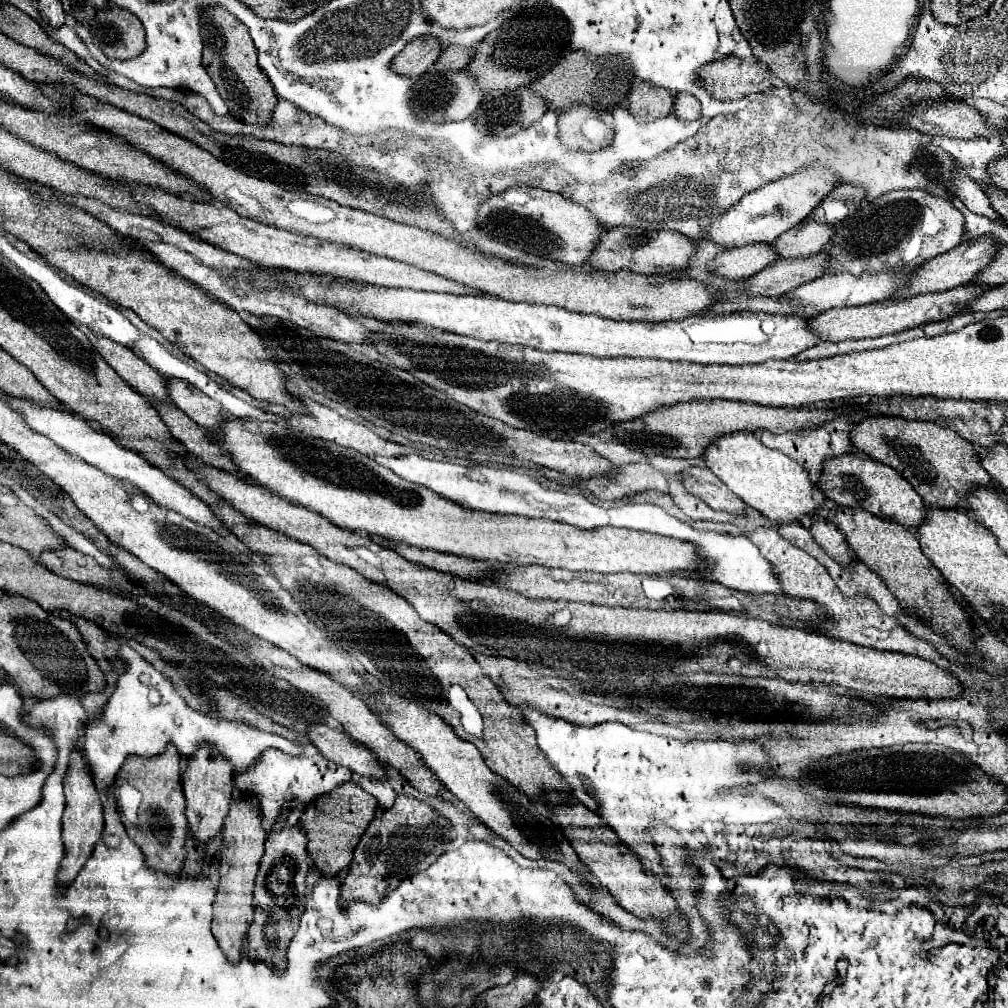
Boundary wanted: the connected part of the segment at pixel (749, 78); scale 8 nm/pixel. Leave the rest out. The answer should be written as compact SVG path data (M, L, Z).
M726 56L722 60L714 60L706 64L704 70L698 72L702 86L720 100L734 100L748 96L752 92L772 90L772 82L768 80L770 68L760 60L744 60L738 56Z

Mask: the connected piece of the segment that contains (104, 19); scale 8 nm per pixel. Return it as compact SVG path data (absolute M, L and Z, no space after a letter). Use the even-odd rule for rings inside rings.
M110 4L96 12L90 26L94 44L108 58L126 60L144 50L144 26L126 8Z

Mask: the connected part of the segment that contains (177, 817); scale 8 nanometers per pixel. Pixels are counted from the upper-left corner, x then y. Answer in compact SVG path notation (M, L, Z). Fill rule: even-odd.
M168 744L164 754L158 754L156 758L138 758L128 756L128 762L120 768L120 778L134 784L142 794L142 804L138 808L138 822L124 822L128 836L140 846L140 850L146 856L148 866L178 874L182 868L182 862L186 858L184 840L188 836L188 822L184 814L184 792L180 782L180 770L182 770L182 758L176 750L176 746Z

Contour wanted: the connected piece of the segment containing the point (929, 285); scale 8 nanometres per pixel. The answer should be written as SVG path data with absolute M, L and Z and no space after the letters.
M974 238L974 240L964 240L960 246L948 250L946 254L940 254L936 258L932 258L932 262L920 266L912 280L910 286L900 290L900 298L908 298L908 296L916 296L916 294L928 294L928 292L942 292L948 288L956 288L962 284L968 284L976 274L980 274L980 270L984 270L984 266L988 266L988 262L994 260L994 256L1000 252L1000 244L996 242L996 238Z

